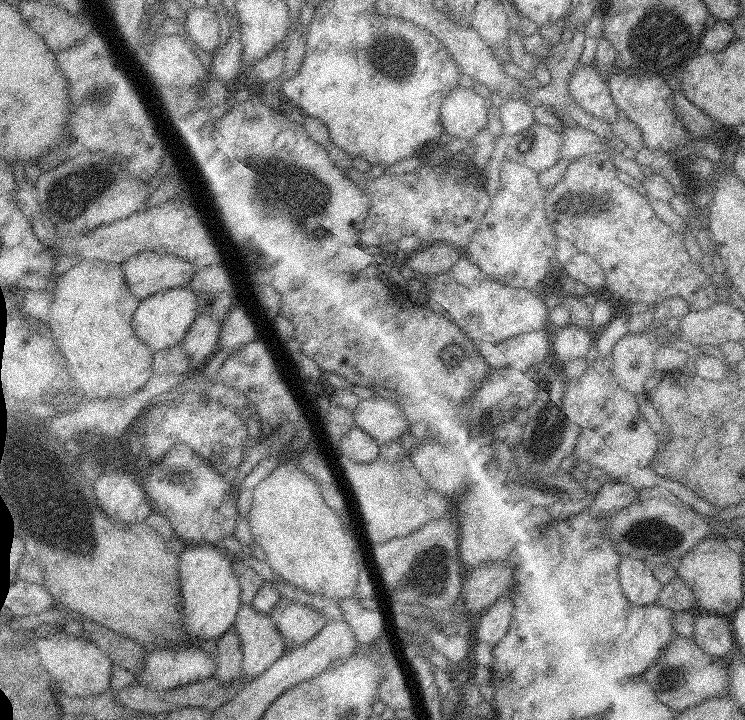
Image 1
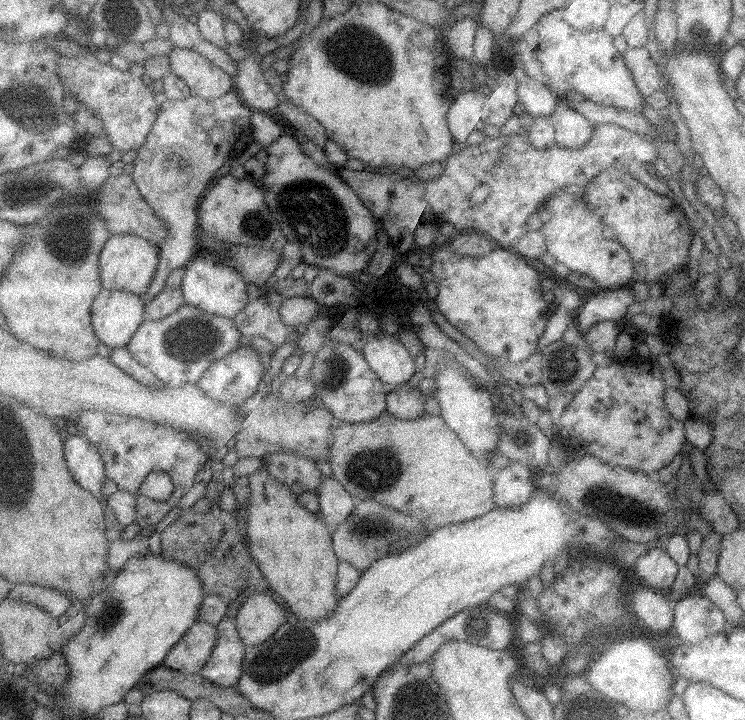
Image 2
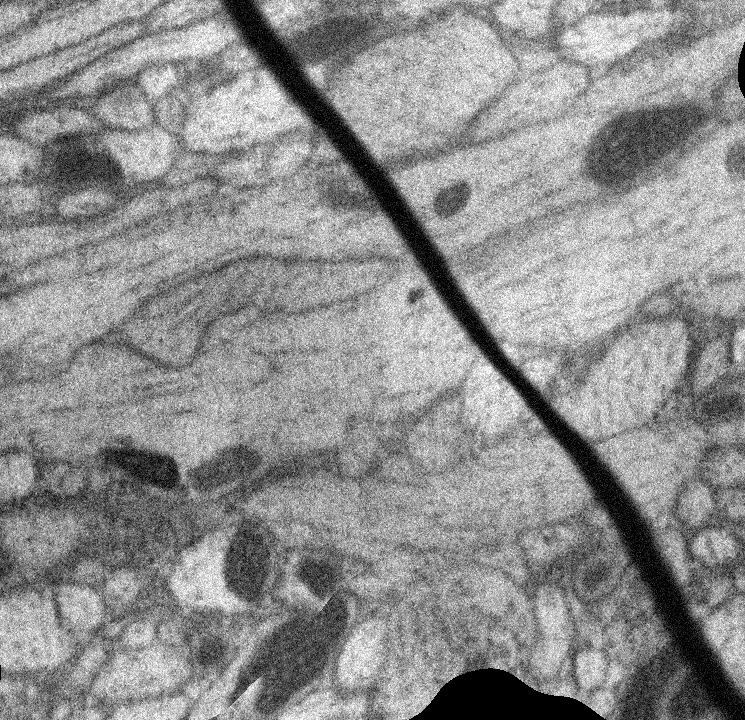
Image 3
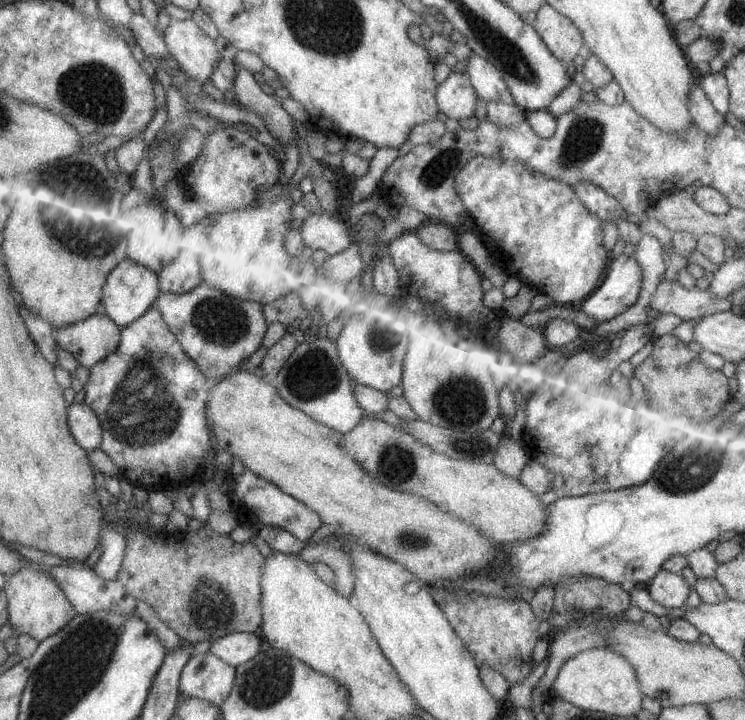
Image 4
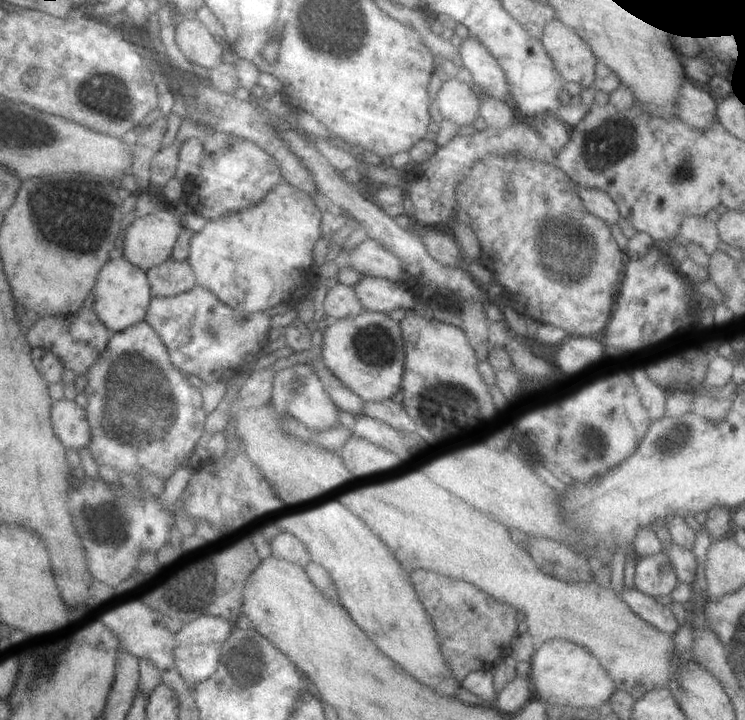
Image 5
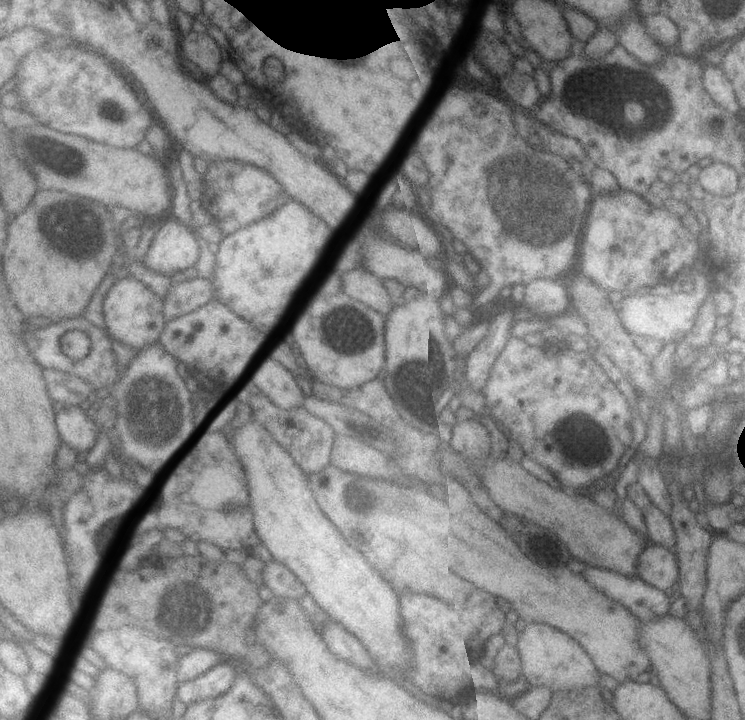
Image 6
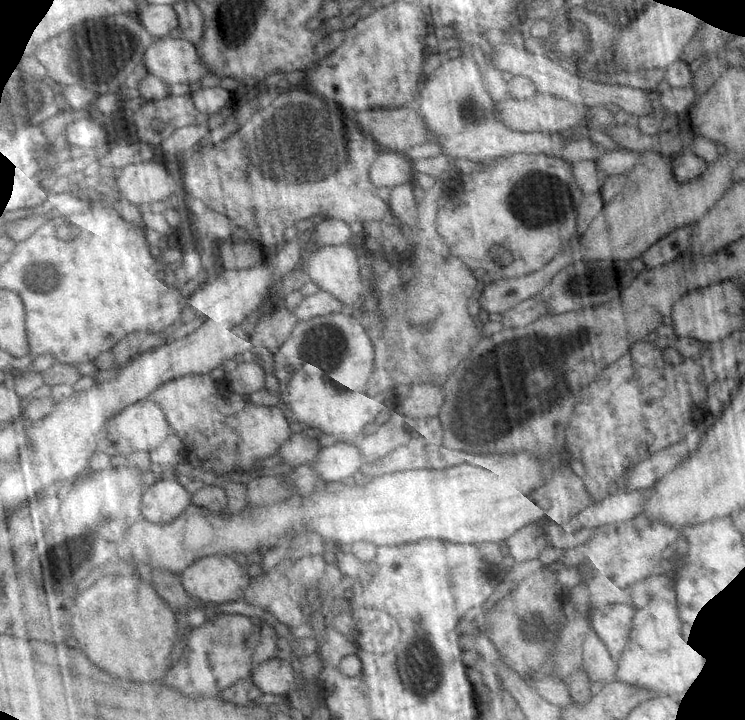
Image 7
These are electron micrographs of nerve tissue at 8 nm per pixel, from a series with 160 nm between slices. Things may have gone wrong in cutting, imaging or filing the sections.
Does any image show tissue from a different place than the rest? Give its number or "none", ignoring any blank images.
3

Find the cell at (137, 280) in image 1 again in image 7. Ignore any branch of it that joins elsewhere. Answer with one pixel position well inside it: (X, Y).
(163, 501)

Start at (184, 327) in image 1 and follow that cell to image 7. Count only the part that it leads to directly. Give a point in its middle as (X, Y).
(214, 579)

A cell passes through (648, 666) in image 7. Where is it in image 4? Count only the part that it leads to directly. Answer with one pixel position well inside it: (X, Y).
(279, 708)

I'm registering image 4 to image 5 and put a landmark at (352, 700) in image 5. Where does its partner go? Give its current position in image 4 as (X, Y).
(366, 714)

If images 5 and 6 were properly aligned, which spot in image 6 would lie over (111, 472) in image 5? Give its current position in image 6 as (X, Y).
(128, 489)

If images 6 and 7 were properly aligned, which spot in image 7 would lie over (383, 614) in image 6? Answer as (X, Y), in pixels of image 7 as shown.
(586, 435)

